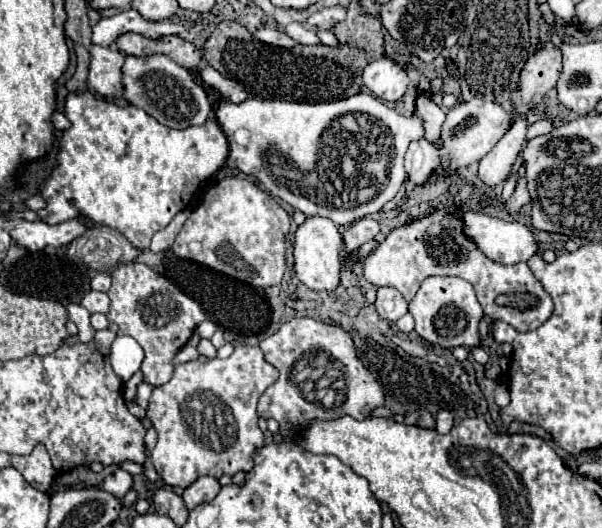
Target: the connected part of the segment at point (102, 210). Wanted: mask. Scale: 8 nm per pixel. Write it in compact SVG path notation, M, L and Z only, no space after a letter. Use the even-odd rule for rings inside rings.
M91 90L83 94L69 94L65 102L65 116L73 126L63 132L57 168L41 188L41 196L47 200L47 206L39 210L39 214L51 224L63 224L79 216L91 218L97 224L119 230L131 244L139 248L149 248L151 236L165 228L177 212L185 210L201 182L213 176L229 154L227 138L215 120L207 120L203 126L173 130L159 124L141 108L117 106L103 98L97 100Z

